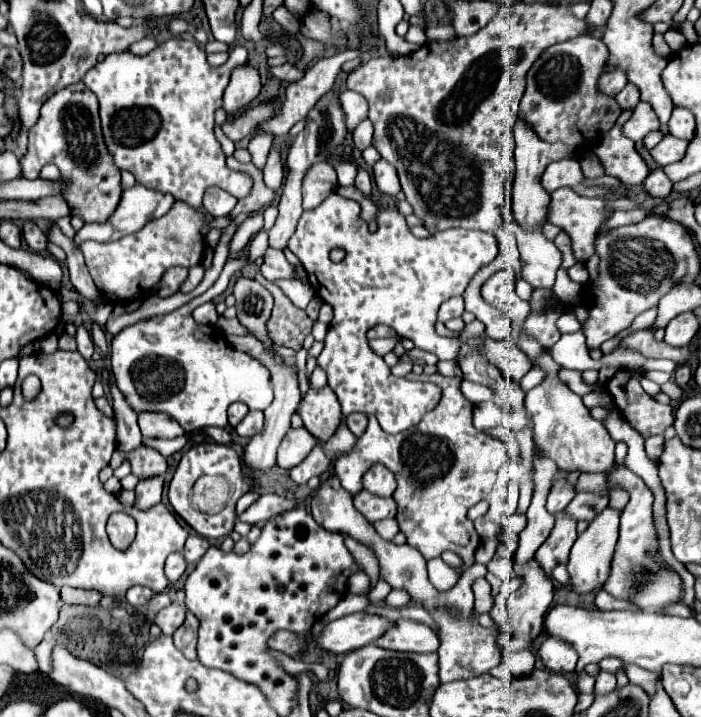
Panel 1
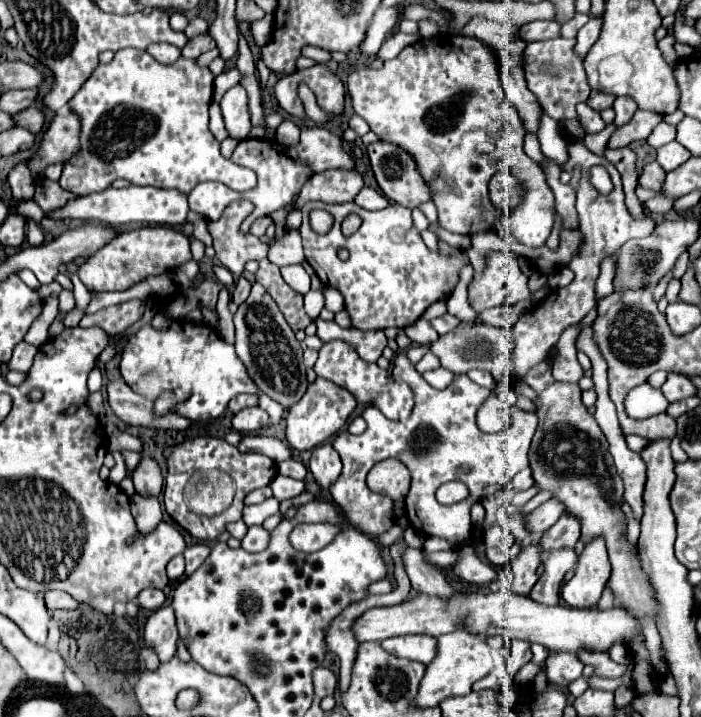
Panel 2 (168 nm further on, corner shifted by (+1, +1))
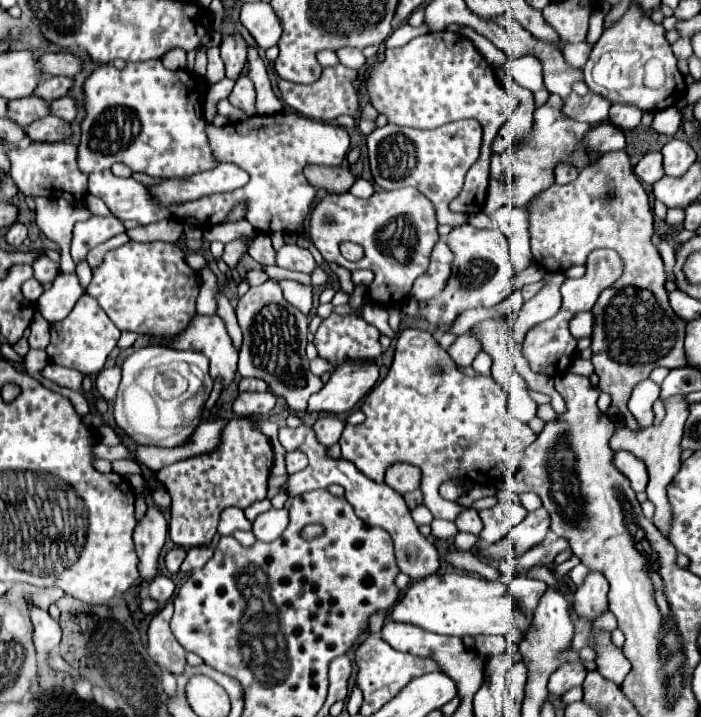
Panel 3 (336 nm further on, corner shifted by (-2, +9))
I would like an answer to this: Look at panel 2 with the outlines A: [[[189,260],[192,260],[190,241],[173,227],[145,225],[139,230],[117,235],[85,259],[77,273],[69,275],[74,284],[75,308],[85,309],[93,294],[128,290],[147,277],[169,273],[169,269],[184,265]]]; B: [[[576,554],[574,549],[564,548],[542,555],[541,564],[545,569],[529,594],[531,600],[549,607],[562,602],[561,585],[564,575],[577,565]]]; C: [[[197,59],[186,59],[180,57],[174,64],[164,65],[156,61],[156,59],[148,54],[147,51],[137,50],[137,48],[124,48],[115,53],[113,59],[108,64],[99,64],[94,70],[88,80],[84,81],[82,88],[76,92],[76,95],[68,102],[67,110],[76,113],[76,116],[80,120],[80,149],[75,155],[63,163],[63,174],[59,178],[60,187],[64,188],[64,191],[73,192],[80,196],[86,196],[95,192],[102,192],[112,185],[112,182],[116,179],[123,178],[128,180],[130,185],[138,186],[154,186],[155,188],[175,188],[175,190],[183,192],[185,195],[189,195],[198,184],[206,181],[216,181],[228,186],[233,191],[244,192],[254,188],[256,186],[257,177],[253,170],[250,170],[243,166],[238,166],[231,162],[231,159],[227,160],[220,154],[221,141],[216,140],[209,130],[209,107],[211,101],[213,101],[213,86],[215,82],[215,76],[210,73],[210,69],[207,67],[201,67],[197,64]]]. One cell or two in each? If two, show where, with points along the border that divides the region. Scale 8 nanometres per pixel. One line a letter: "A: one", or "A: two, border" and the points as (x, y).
A: two, border (77, 272), (79, 280), (93, 293)
B: one
C: one

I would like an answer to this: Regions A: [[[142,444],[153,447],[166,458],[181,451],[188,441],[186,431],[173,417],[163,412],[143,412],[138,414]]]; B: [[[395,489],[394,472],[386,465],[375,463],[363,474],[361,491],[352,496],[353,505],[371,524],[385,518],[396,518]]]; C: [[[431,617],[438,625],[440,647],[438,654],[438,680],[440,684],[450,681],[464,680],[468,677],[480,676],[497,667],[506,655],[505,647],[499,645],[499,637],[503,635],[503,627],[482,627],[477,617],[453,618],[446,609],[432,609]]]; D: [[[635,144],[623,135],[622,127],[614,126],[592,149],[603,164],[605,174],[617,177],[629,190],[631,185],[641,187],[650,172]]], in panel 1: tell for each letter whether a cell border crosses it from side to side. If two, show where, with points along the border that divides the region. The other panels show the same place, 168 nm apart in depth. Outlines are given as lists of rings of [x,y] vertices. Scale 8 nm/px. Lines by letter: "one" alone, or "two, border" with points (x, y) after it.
A: two, border (186, 435), (182, 434), (174, 438), (149, 437), (143, 439)
B: two, border (362, 488), (364, 487), (374, 495), (392, 497)
C: one
D: one

